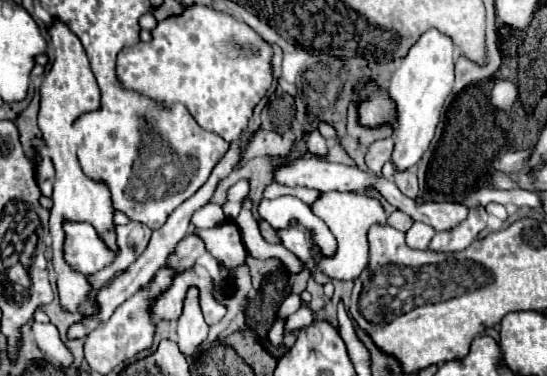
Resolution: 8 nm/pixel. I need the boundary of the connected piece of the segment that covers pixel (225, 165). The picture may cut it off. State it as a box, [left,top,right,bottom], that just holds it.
[67,129,255,339]

